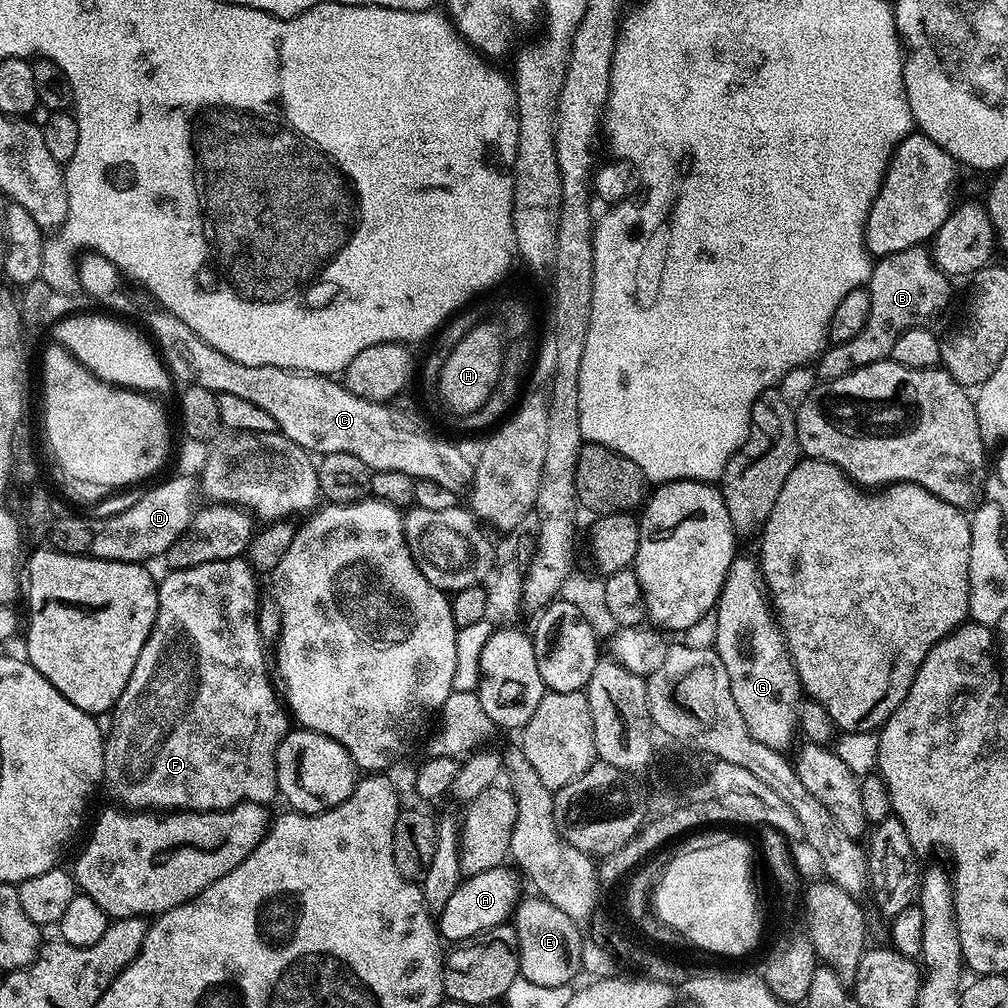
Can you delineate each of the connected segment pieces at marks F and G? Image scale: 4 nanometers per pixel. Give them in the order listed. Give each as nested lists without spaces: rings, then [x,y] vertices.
[[[237,558],[235,560],[219,560],[218,562],[206,562],[202,566],[194,566],[193,568],[177,568],[167,573],[169,576],[165,580],[161,579],[158,584],[158,614],[154,626],[150,630],[150,634],[146,638],[146,646],[142,646],[142,654],[138,654],[138,662],[134,662],[134,674],[130,674],[130,682],[126,682],[126,690],[122,690],[122,694],[118,698],[115,708],[112,709],[113,714],[113,730],[111,730],[104,742],[104,778],[103,783],[108,784],[108,788],[112,791],[112,796],[125,809],[128,810],[179,810],[181,812],[220,812],[223,808],[233,808],[235,804],[263,804],[271,805],[272,799],[277,799],[278,789],[276,787],[276,751],[282,742],[282,738],[290,730],[290,716],[286,711],[285,705],[276,697],[276,692],[272,689],[272,684],[268,681],[268,668],[264,665],[264,657],[266,651],[260,641],[257,607],[258,597],[256,598],[256,580],[257,573],[253,572],[252,567],[248,565],[247,559]]]
[[[744,554],[737,555],[730,570],[726,574],[726,582],[720,591],[714,609],[716,616],[716,642],[714,649],[726,665],[726,675],[730,677],[730,694],[734,694],[734,702],[742,714],[742,722],[746,722],[746,730],[753,740],[762,742],[762,746],[773,748],[776,752],[784,752],[798,736],[798,721],[802,703],[800,679],[792,656],[788,653],[788,645],[780,633],[780,625],[770,611],[770,601],[760,575],[760,565]]]

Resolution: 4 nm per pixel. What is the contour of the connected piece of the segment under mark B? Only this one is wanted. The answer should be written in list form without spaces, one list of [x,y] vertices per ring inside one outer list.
[[[917,246],[881,256],[872,265],[872,276],[866,285],[870,293],[870,318],[854,338],[841,344],[832,344],[815,365],[821,381],[842,378],[859,368],[879,360],[887,360],[894,350],[894,342],[911,328],[927,325],[952,300],[953,281],[932,259],[927,247]]]

